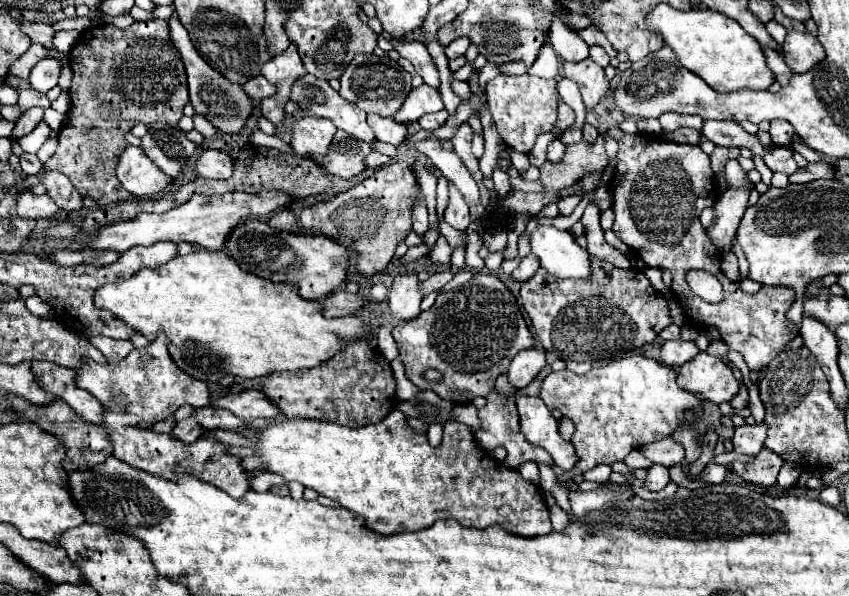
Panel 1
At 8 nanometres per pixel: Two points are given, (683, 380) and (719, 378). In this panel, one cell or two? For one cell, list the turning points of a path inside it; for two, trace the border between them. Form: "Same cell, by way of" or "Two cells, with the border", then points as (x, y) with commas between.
Same cell, by way of (701, 376)

